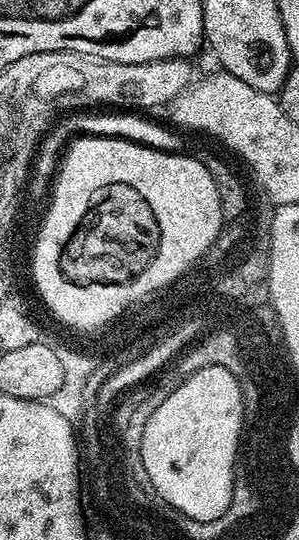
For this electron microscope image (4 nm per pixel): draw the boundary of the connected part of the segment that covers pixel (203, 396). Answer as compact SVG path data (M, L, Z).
M201 368L159 402L156 418L150 418L148 434L141 437L142 456L148 462L148 475L155 480L164 498L170 500L169 507L177 512L187 512L190 516L196 514L195 521L206 522L210 516L219 514L226 504L231 504L224 477L224 446L236 435L239 416L245 412L244 405L238 402L239 398L240 395L236 395L236 381L229 377L224 368Z

